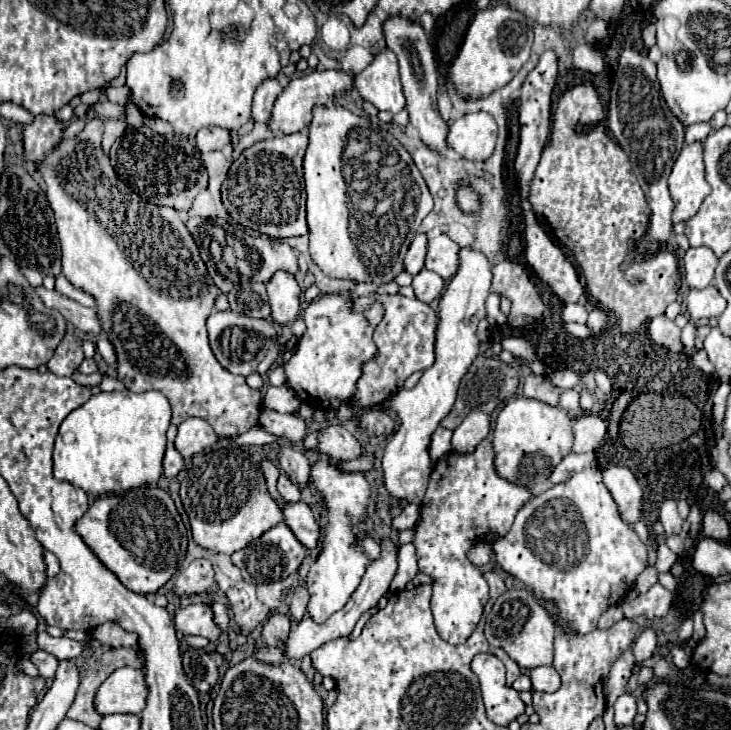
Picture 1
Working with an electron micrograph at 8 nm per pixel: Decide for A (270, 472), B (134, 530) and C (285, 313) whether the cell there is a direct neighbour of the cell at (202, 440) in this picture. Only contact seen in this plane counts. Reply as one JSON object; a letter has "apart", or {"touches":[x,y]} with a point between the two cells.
{"A":"apart","B":"apart","C":"apart"}

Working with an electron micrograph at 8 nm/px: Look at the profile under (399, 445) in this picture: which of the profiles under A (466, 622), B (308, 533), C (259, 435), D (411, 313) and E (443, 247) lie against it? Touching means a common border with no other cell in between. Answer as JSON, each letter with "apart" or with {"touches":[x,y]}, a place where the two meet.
{"A":{"touches":[427,484]},"B":"apart","C":"apart","D":{"touches":[434,342]},"E":{"touches":[458,263]}}

